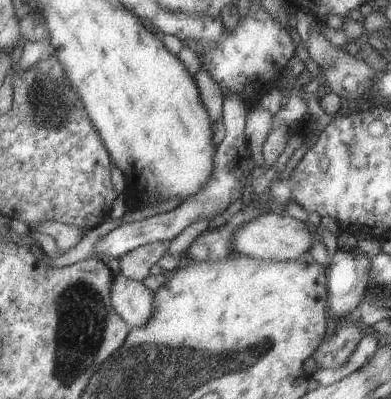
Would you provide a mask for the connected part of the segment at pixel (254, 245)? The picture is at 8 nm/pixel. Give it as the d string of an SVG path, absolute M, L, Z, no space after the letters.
M288 212L284 214L267 213L245 223L239 230L236 230L234 250L256 259L292 261L311 250L313 239L313 234L309 231L307 224L291 216Z

